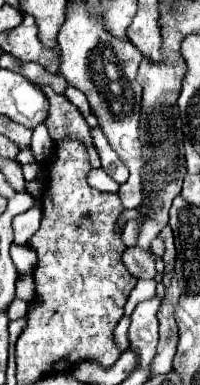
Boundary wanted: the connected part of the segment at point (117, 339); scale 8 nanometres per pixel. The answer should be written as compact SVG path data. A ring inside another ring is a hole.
M122 318L114 330L114 344L118 350L126 352L128 350L128 326L130 326L130 318Z

